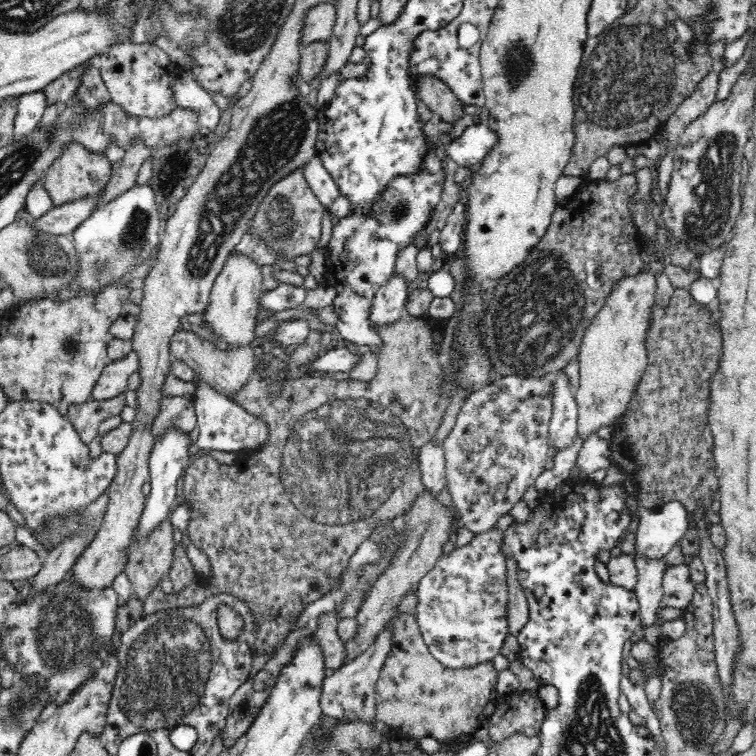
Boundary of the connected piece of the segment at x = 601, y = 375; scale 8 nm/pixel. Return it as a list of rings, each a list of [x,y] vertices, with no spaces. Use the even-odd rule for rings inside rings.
[[[641,270],[633,276],[620,278],[592,324],[586,328],[578,354],[580,384],[575,396],[577,432],[582,442],[594,430],[618,423],[648,368],[646,337],[656,308],[655,275],[652,271]]]

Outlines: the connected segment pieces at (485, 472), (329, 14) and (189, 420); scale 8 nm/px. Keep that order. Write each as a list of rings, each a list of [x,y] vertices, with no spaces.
[[[504,376],[494,378],[483,389],[470,392],[461,406],[453,429],[443,442],[447,488],[460,513],[463,526],[474,533],[492,529],[519,502],[530,484],[542,474],[549,449],[549,422],[552,414],[552,383],[545,378]]]
[[[320,2],[306,10],[302,20],[300,45],[303,47],[316,40],[329,40],[336,20],[334,2]]]
[[[163,396],[158,402],[158,412],[150,422],[148,432],[156,440],[168,429],[176,429],[191,434],[196,431],[196,415],[194,403],[189,396]]]

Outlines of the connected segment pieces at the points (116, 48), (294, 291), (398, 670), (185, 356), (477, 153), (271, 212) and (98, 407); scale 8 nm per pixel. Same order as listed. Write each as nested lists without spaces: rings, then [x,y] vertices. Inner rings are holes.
[[[114,43],[96,63],[109,90],[111,102],[122,108],[128,117],[159,119],[181,107],[178,98],[174,98],[172,81],[180,78],[183,67],[174,64],[170,56],[154,43]]]
[[[282,282],[278,287],[263,294],[259,307],[262,310],[273,312],[299,308],[306,299],[307,292],[304,285],[298,286],[291,282]]]
[[[402,612],[391,622],[392,644],[390,652],[384,660],[384,666],[379,672],[376,683],[376,722],[382,722],[402,736],[412,739],[431,737],[440,743],[451,741],[462,734],[468,734],[478,729],[484,718],[485,707],[496,696],[496,676],[492,660],[477,664],[472,668],[454,669],[439,663],[428,651],[423,641],[414,613]]]
[[[181,328],[171,338],[169,348],[173,360],[183,361],[194,373],[200,373],[200,377],[204,377],[208,385],[215,388],[222,396],[232,398],[232,400],[241,388],[248,384],[255,368],[254,350],[250,345],[238,344],[238,346],[221,347],[215,342],[202,340],[193,332]]]
[[[480,122],[466,127],[463,133],[445,145],[445,154],[457,166],[468,167],[481,163],[486,155],[497,145],[498,133],[489,124]]]
[[[300,167],[272,185],[259,204],[250,225],[254,233],[260,235],[278,255],[292,259],[299,255],[310,255],[317,248],[325,211],[325,205],[314,194],[305,179],[303,167]]]
[[[122,390],[120,394],[106,400],[97,401],[90,398],[84,404],[70,406],[66,417],[74,425],[82,443],[90,444],[98,436],[100,423],[122,412],[122,408],[126,406],[124,399],[126,391]]]

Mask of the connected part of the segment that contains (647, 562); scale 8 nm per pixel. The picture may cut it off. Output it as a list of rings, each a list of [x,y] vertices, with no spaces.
[[[640,554],[634,555],[635,565],[638,571],[638,580],[633,588],[639,602],[641,626],[651,627],[654,625],[656,612],[662,605],[663,599],[663,576],[668,566],[666,557],[647,558]]]

